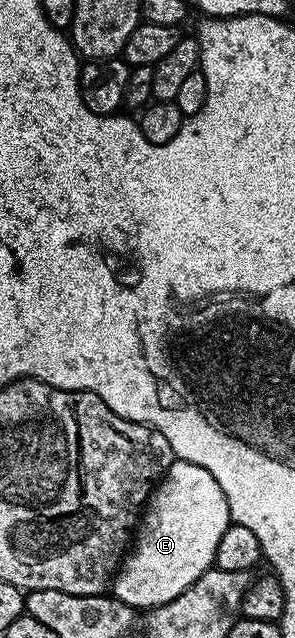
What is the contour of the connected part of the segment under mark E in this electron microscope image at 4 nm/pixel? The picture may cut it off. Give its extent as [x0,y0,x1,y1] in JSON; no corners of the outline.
[113,459,231,609]

